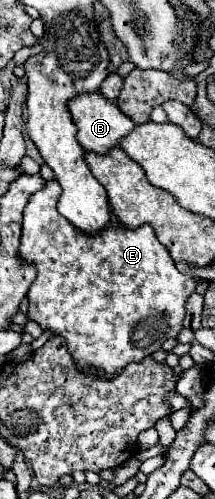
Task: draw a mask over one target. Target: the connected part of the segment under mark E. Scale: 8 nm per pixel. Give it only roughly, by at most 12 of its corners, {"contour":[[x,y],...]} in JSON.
{"contour":[[30,197],[30,321],[116,377],[182,329],[196,281],[150,225],[88,237]]}

